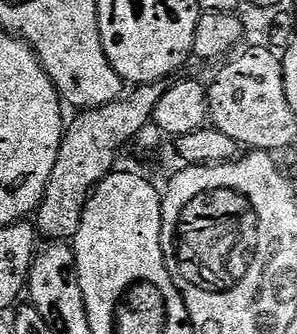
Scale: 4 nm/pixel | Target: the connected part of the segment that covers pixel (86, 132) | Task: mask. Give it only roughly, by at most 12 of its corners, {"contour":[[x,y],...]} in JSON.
{"contour":[[168,81],[71,118],[46,195],[41,238],[75,238],[120,148],[152,121]]}

